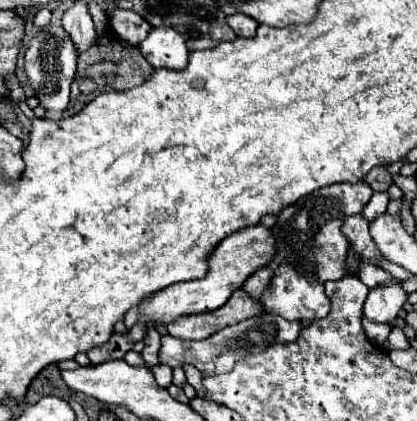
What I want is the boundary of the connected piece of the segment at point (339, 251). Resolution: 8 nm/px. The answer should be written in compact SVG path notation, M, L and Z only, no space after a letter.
M337 183L323 189L313 191L311 195L299 199L297 203L285 207L271 233L275 237L275 255L273 263L289 263L297 267L297 271L309 279L317 279L319 283L337 281L347 275L345 259L349 251L349 243L341 233L341 219L359 213L371 199L373 189L365 183Z

